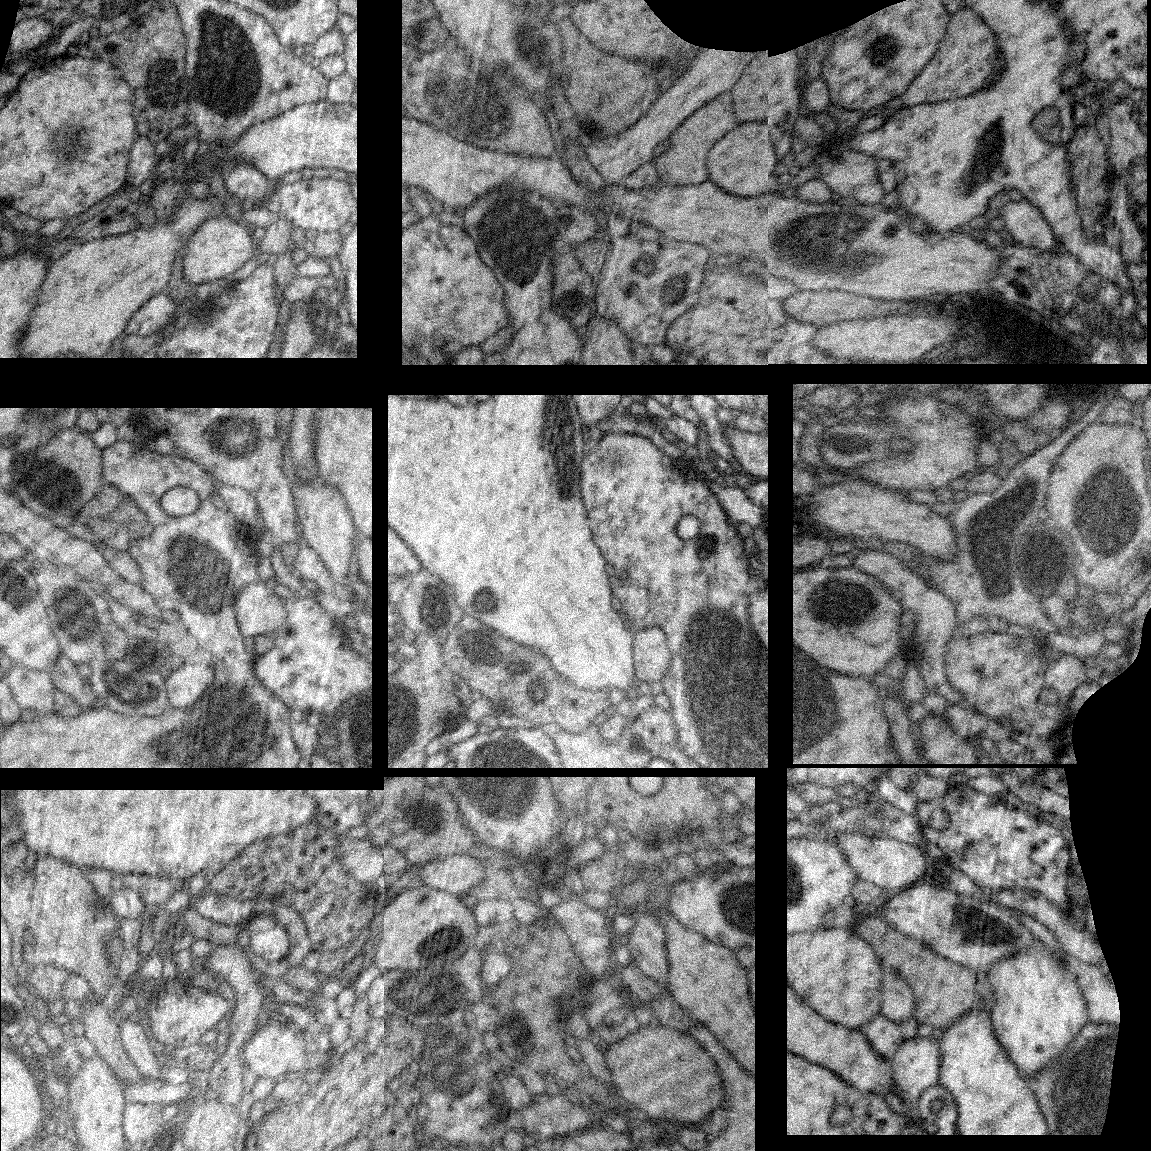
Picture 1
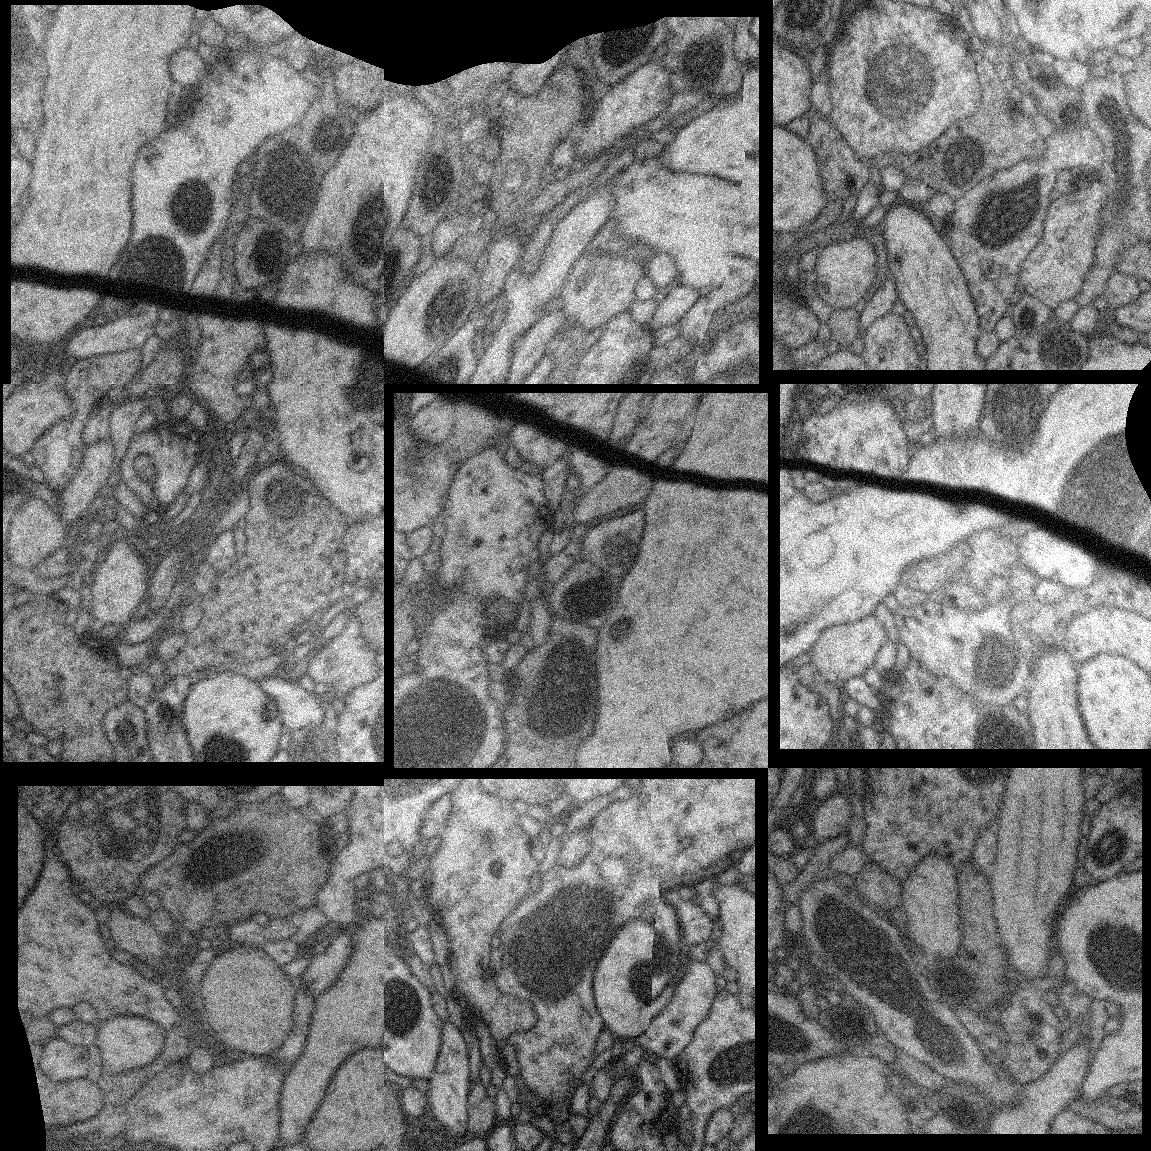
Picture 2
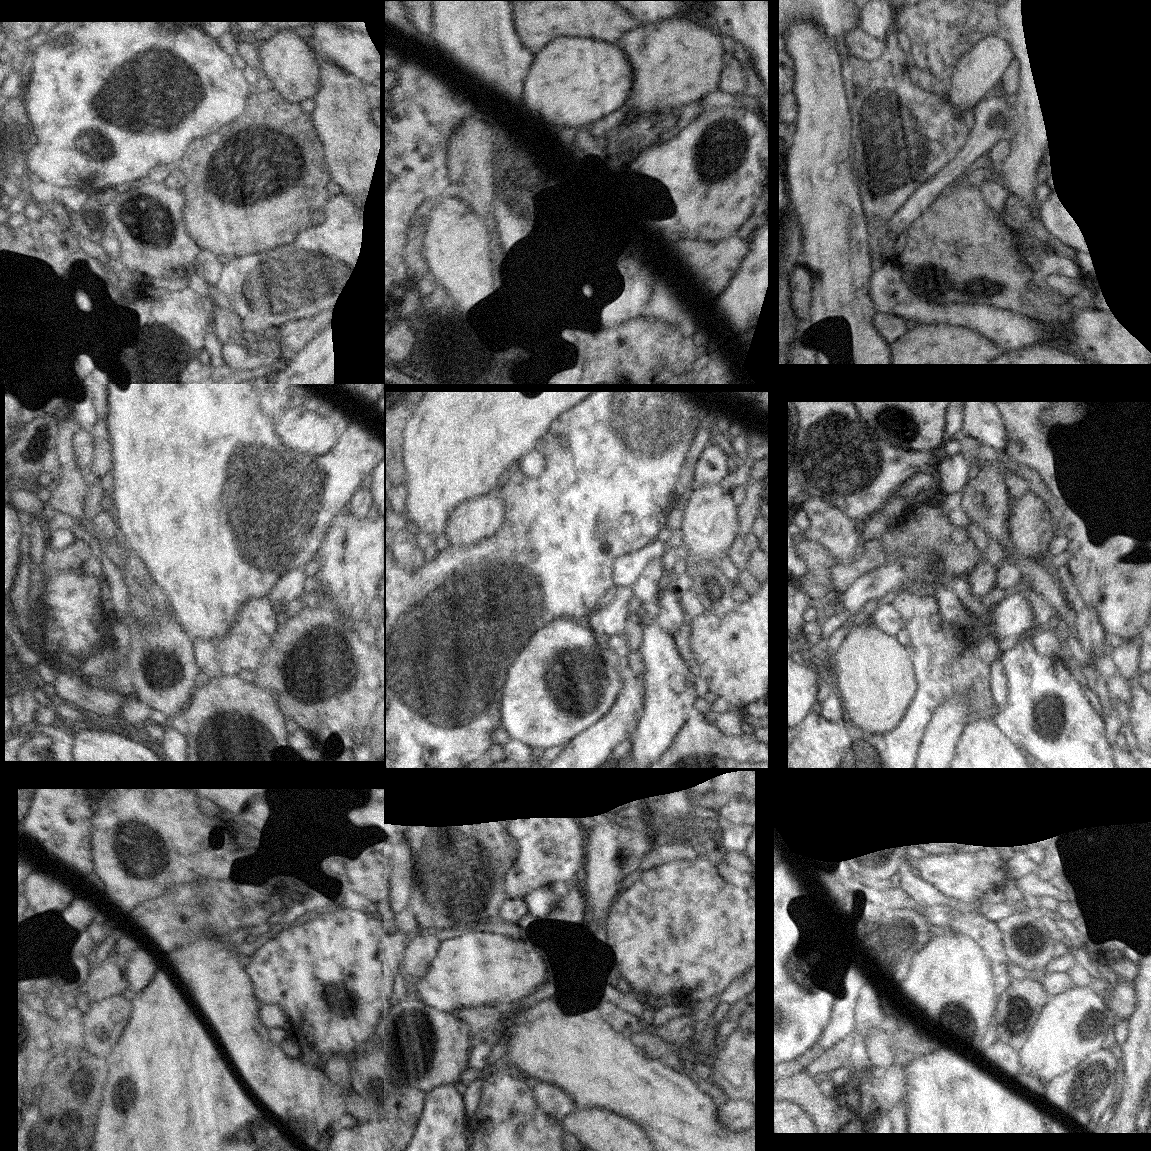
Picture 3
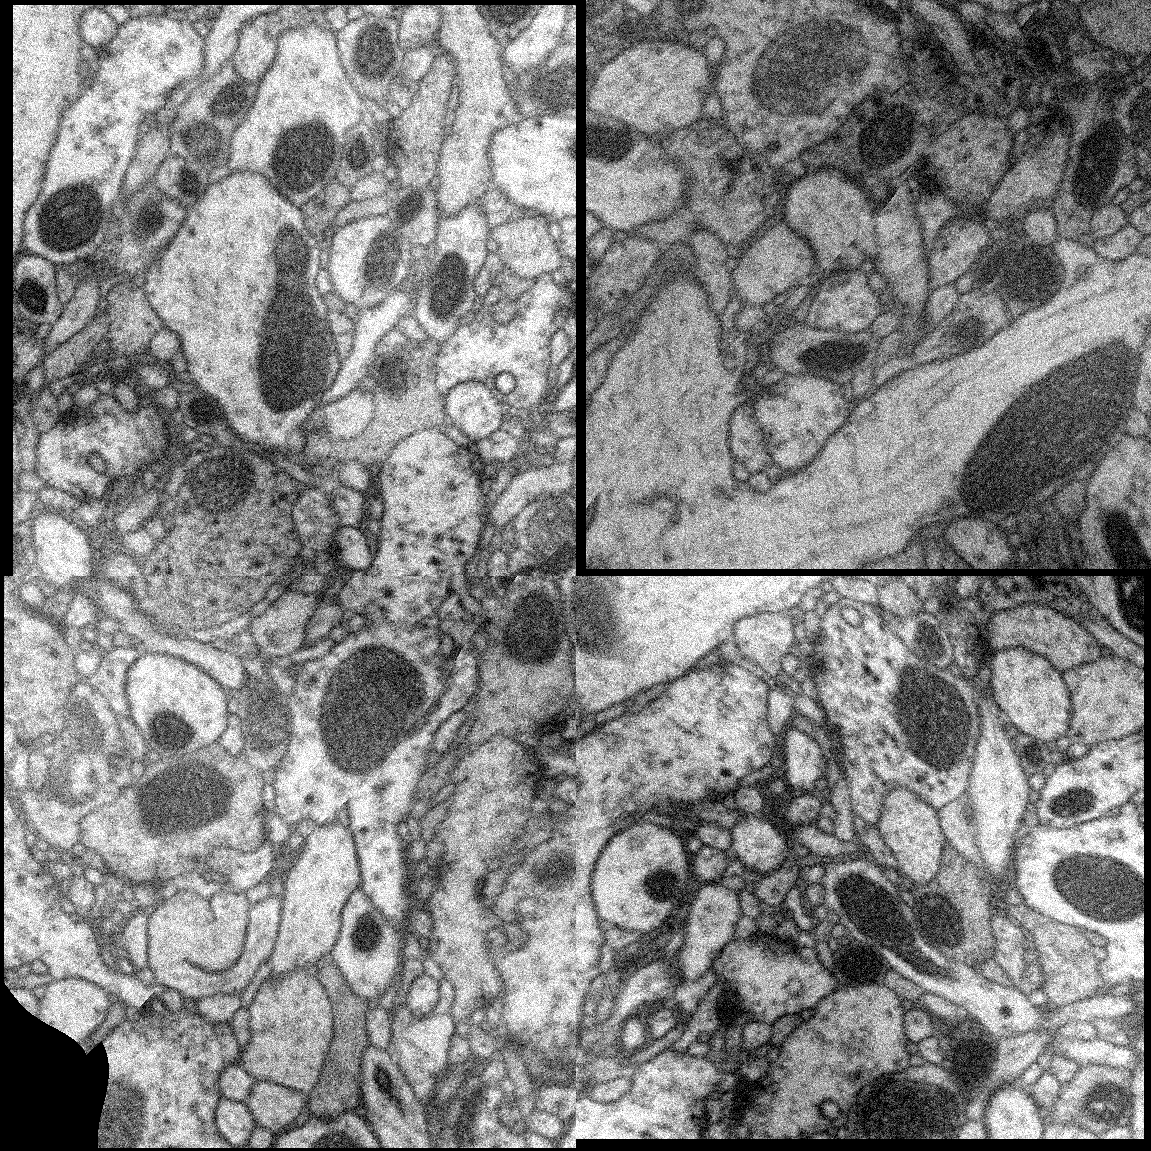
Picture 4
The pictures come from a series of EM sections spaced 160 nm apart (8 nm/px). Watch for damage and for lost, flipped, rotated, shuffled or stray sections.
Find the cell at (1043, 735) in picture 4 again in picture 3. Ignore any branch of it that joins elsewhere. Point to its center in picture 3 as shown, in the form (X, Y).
(574, 83)

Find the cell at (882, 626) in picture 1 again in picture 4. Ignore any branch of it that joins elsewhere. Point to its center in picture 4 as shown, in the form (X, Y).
(640, 879)

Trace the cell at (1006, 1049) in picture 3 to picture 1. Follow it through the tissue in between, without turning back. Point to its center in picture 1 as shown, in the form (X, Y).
(31, 689)

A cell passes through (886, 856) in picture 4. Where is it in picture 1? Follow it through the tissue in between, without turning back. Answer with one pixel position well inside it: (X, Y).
(838, 397)

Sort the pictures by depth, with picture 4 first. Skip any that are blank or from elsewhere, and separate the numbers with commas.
4, 2, 1, 3

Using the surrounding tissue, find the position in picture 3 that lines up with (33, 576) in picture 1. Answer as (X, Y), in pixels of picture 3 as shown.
(1106, 1050)

